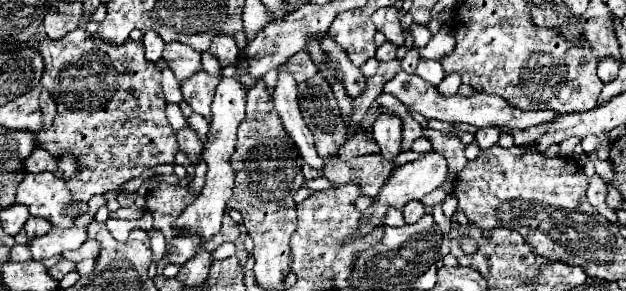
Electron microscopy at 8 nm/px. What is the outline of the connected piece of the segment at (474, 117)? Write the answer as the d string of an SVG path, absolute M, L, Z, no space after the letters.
M400 71L398 75L394 75L384 87L382 93L390 93L396 99L400 99L408 109L418 111L420 115L424 115L426 119L438 119L438 121L460 121L460 123L470 123L474 127L488 127L488 125L500 125L500 127L508 127L508 129L526 129L526 127L536 127L536 125L544 125L544 123L552 123L560 117L560 113L552 113L552 109L542 109L542 111L524 111L524 109L516 109L512 105L508 105L508 101L504 101L502 97L494 97L494 95L486 95L486 93L476 93L472 97L460 97L460 95L452 95L452 97L444 97L438 95L436 89L426 83L424 79L420 79L418 75L410 75L406 71Z

